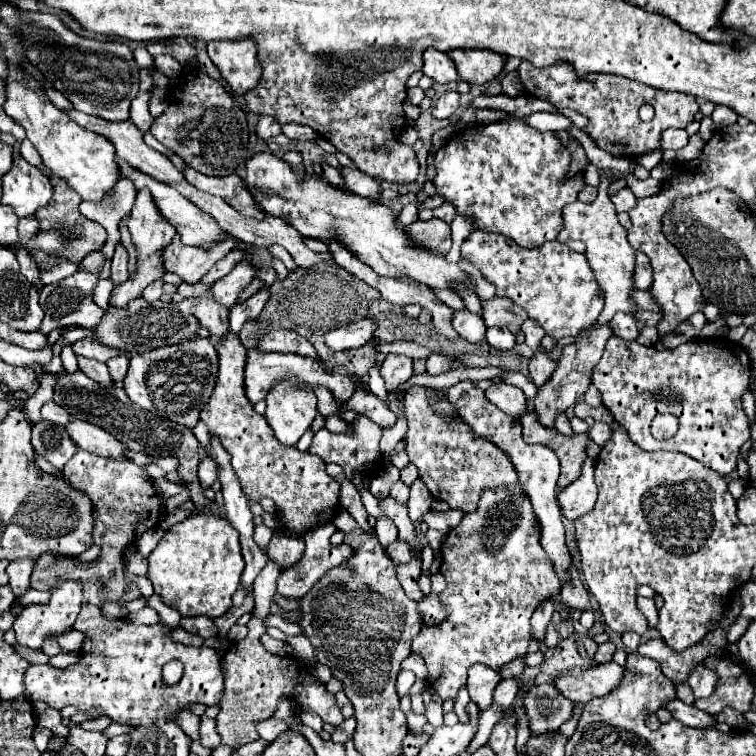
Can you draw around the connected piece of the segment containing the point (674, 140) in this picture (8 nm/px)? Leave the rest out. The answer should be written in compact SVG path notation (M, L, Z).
M667 129L667 131L663 131L661 147L679 151L679 149L683 149L687 145L687 141L689 141L689 135L687 135L685 129Z

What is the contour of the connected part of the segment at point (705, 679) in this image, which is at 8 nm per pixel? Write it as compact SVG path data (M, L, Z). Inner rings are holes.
M701 661L701 663L697 663L695 669L689 671L687 683L693 689L697 699L699 697L711 697L715 687L717 687L717 683L719 683L719 677L717 677L717 673L713 669L707 669L705 663Z

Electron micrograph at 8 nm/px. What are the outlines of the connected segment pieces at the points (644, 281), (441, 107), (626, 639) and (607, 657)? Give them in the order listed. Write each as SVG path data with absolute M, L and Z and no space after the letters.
M637 253L637 267L635 267L635 287L637 289L649 289L653 279L653 267L645 253Z
M447 91L447 93L443 93L437 101L435 101L435 105L431 107L433 111L433 117L437 117L437 119L449 119L457 109L459 109L459 93L455 93L455 91Z
M627 631L627 633L623 633L623 639L621 641L623 641L627 653L635 653L637 647L639 647L639 643L641 643L641 635L637 635L633 631Z
M611 641L599 645L599 649L595 653L595 663L607 663L607 661L611 661L613 653L615 653L615 645Z

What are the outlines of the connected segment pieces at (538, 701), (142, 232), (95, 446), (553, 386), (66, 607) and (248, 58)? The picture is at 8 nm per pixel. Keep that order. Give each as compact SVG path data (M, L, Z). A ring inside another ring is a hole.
M543 683L543 685L535 685L525 695L525 711L529 715L529 729L531 729L531 733L539 735L543 731L557 731L573 715L573 703L569 699L563 699L559 695L559 691L555 691L553 683Z
M139 191L137 193L135 205L133 205L129 221L127 221L127 227L129 227L131 241L133 241L135 251L137 251L137 265L135 265L135 273L125 283L113 287L111 297L109 297L109 305L115 307L115 309L125 309L129 301L141 297L141 293L143 293L143 289L147 285L151 285L153 281L163 279L167 269L163 265L161 251L171 243L171 239L175 235L175 229L165 219L159 219L159 211L155 211L155 203L151 203L151 197L147 195L147 191Z
M71 419L65 425L65 431L69 433L69 437L73 439L73 443L79 449L85 449L95 455L111 457L111 459L125 459L123 451L127 447L123 447L123 443L119 443L113 435L107 435L107 431L95 427L93 423L87 423L81 419Z
M595 321L591 327L583 329L573 339L571 345L563 347L561 359L557 361L557 369L553 371L553 375L549 377L549 381L543 387L539 387L539 393L537 393L535 401L533 401L535 413L539 415L539 421L545 427L553 427L555 413L557 411L567 411L569 407L573 407L583 397L583 393L589 389L591 375L593 375L593 367L599 363L599 359L603 355L603 347L605 347L605 343L607 343L607 339L611 335L613 335L613 331L611 331L611 325L609 323Z
M61 581L59 585L55 585L51 589L51 597L45 605L27 605L23 607L23 611L17 615L15 619L15 633L17 633L17 641L25 647L31 649L41 649L43 639L47 635L61 635L65 631L71 629L71 625L75 623L79 611L81 611L81 599L83 599L83 585L79 581Z
M253 39L211 41L207 53L235 95L245 95L257 87L261 67L257 63L257 47Z

